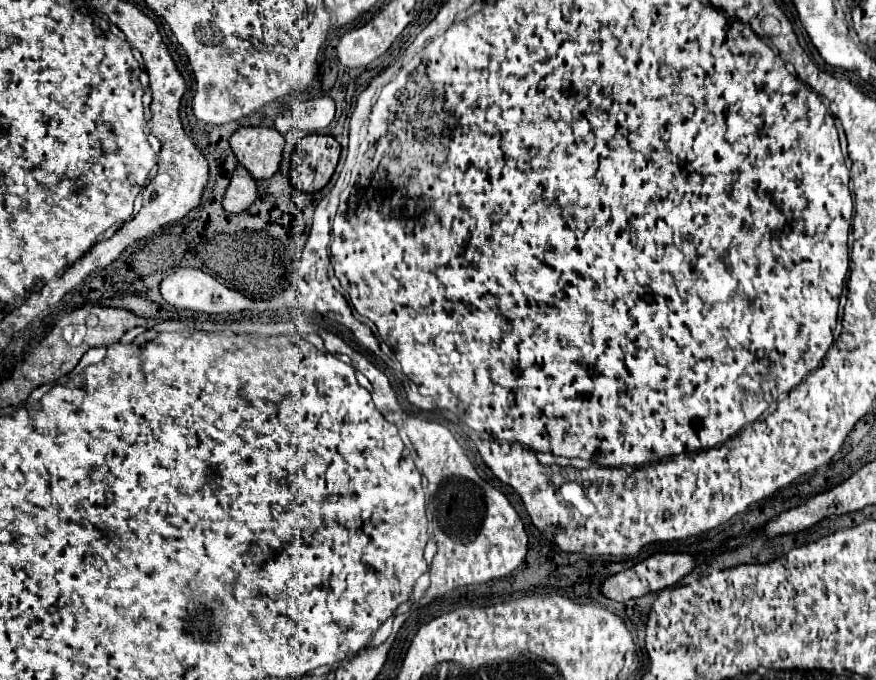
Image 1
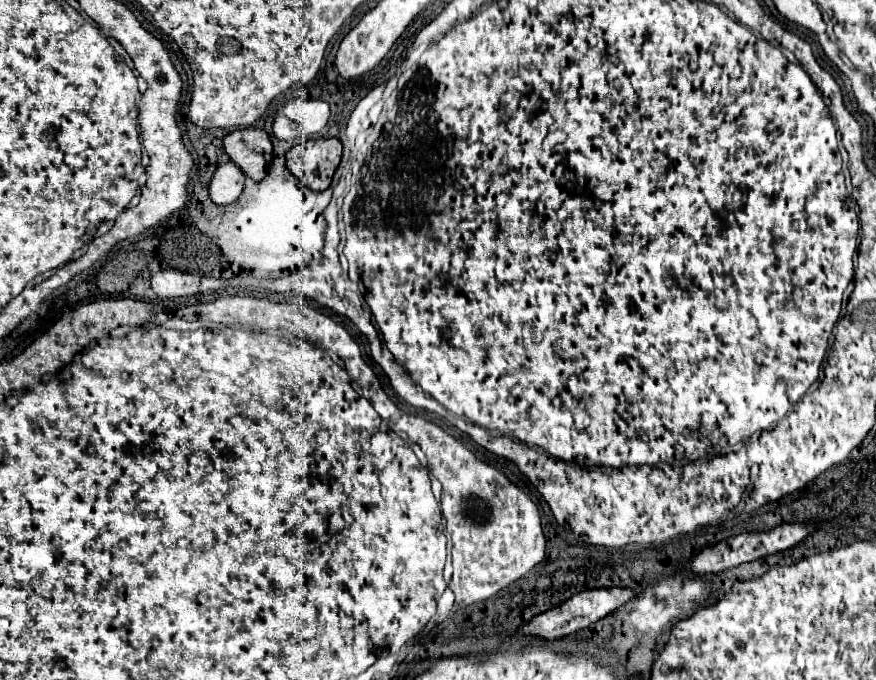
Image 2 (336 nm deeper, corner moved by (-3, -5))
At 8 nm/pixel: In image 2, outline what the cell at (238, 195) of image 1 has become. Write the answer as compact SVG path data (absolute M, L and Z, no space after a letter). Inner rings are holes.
M228 162L228 164L222 164L216 168L214 176L212 176L212 182L210 182L210 200L214 204L232 204L236 202L236 198L242 194L242 188L244 188L244 180L246 176L242 174L242 170Z

